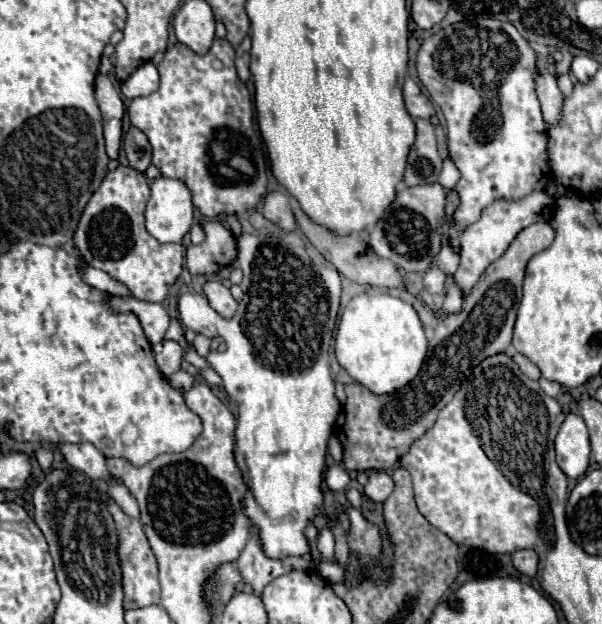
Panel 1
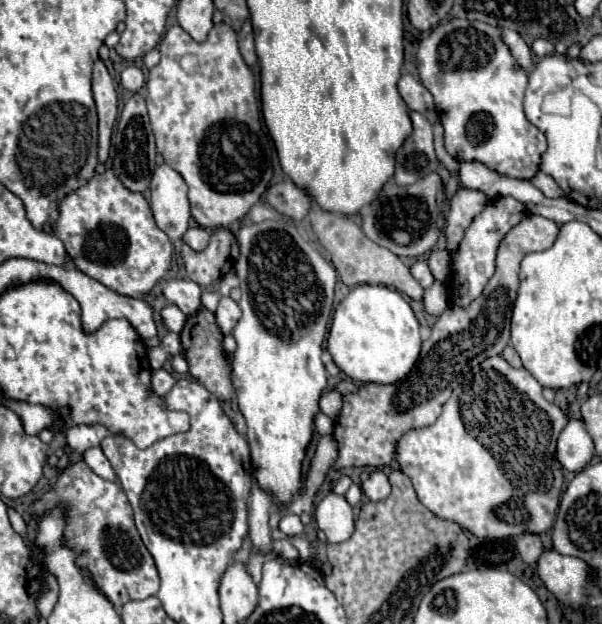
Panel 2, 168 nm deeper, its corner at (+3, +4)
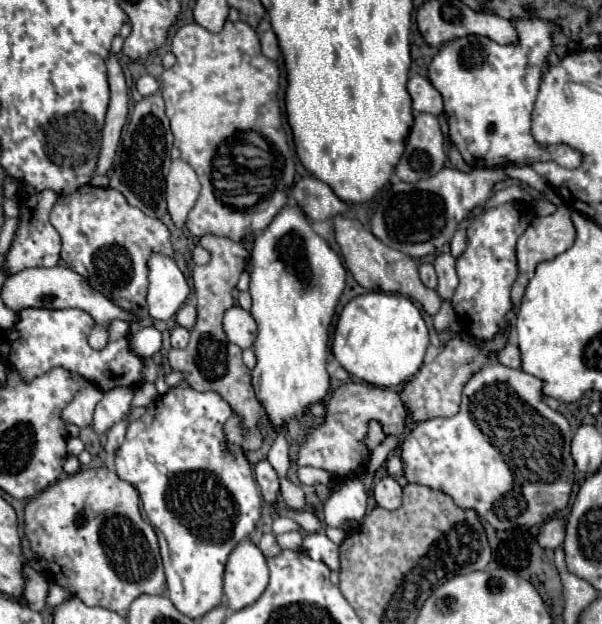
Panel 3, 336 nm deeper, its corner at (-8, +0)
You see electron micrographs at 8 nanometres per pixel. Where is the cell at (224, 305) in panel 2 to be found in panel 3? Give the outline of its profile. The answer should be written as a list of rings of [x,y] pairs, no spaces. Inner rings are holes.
[[[234,305],[224,313],[224,333],[238,347],[252,347],[256,339],[256,321],[250,311],[244,311],[242,307]]]

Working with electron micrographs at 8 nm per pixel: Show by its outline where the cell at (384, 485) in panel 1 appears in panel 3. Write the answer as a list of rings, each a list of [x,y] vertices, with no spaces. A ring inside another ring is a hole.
[[[382,477],[372,489],[374,499],[384,509],[398,509],[402,503],[402,487],[392,477]]]

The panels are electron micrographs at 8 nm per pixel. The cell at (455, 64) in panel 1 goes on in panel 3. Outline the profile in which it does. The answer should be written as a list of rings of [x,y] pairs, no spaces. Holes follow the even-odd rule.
[[[520,21],[516,29],[520,35],[518,45],[498,45],[482,35],[466,35],[444,43],[434,55],[428,79],[444,99],[450,139],[472,167],[524,167],[534,161],[556,161],[562,167],[578,167],[580,153],[568,145],[542,145],[530,129],[542,65],[552,49],[554,25]]]

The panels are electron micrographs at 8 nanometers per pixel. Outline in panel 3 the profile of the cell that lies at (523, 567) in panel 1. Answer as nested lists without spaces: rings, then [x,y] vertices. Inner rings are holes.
[[[558,517],[540,525],[538,545],[542,549],[556,549],[556,547],[562,545],[562,541],[564,541],[564,523]]]

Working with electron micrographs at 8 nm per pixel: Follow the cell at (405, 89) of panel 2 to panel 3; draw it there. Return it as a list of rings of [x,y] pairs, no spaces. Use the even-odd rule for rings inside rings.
[[[412,75],[408,81],[408,93],[412,95],[412,107],[422,113],[440,115],[444,111],[442,95],[422,75]]]

